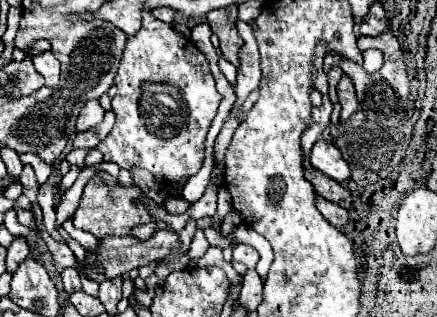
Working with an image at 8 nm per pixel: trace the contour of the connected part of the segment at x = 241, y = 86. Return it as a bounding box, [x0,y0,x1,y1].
[230,20,260,116]

